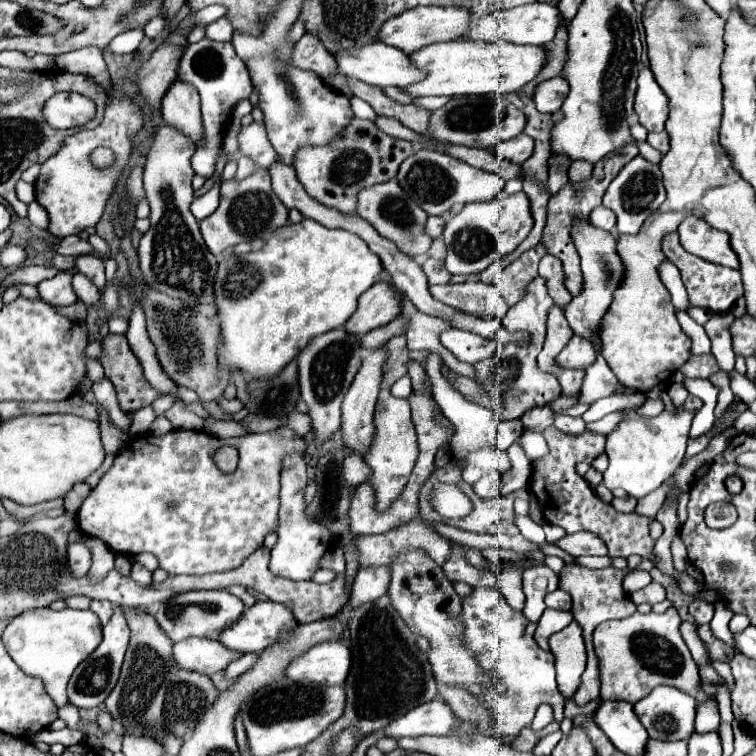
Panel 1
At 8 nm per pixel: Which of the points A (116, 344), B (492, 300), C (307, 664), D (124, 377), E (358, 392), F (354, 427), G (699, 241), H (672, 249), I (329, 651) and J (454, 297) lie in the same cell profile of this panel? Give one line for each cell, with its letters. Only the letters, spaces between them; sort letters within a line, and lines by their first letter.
A D
B J
C I
E F
G
H

